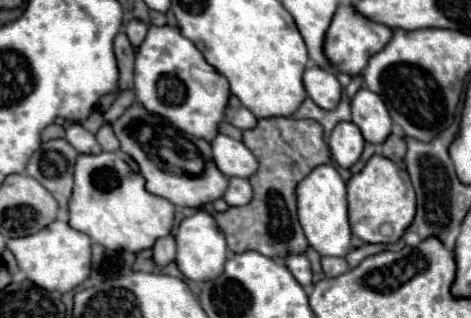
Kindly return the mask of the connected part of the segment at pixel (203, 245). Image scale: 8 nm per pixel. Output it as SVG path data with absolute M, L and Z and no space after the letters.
M198 210L194 216L180 222L176 230L176 264L186 278L194 282L206 282L206 278L218 278L218 274L222 274L224 270L226 252L228 250L224 234L218 230L214 218L208 212Z

